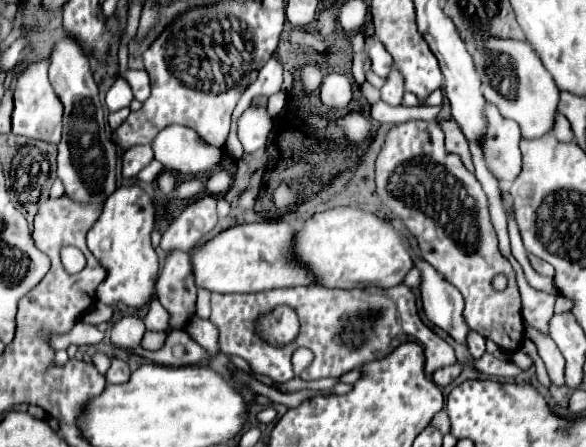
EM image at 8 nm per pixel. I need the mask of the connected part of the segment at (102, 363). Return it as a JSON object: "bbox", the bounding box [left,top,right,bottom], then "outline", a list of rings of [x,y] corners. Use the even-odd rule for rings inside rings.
{"bbox":[92,351,111,376],"outline":[[[97,351],[92,357],[92,362],[103,376],[105,376],[107,370],[109,369],[111,365],[111,361],[109,356],[107,356],[104,352],[102,351]]]}

